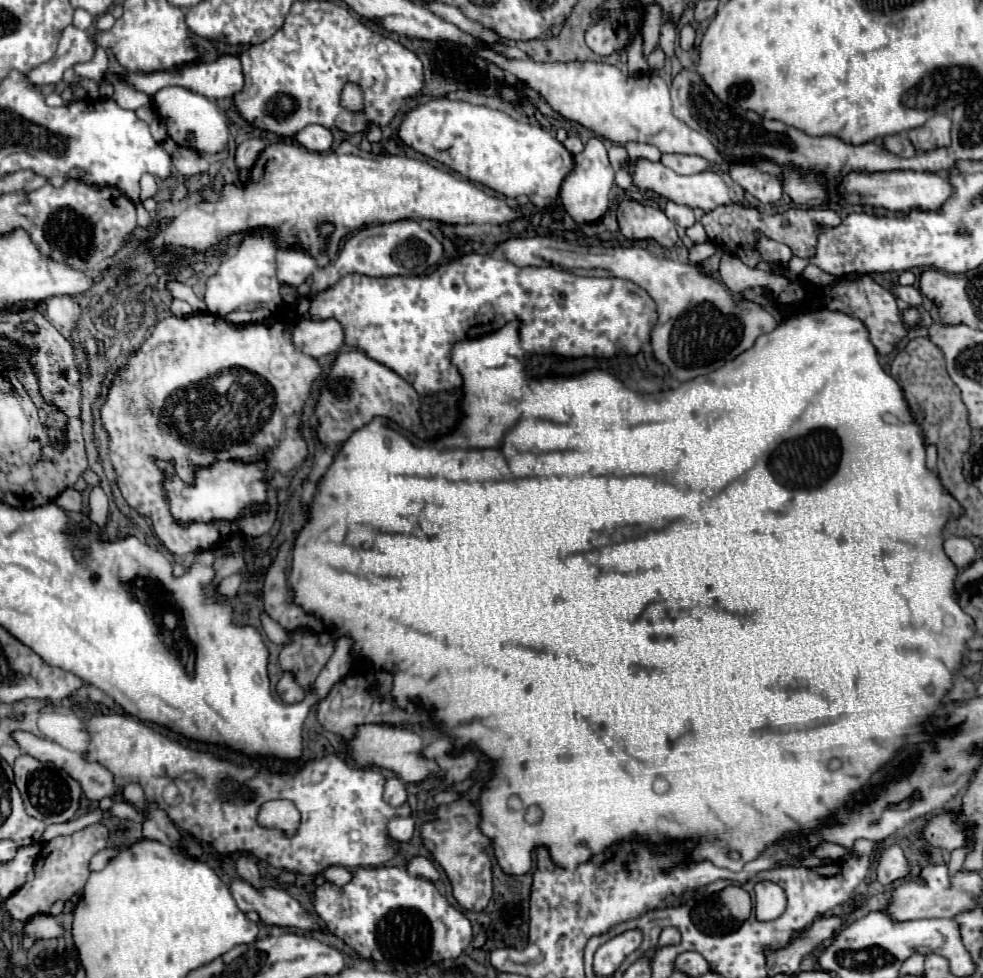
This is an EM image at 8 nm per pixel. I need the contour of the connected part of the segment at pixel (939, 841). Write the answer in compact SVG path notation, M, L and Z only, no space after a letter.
M941 814L935 816L923 830L923 838L929 846L943 848L947 852L953 852L955 848L961 848L965 842L963 828L957 824L957 816L953 814Z

